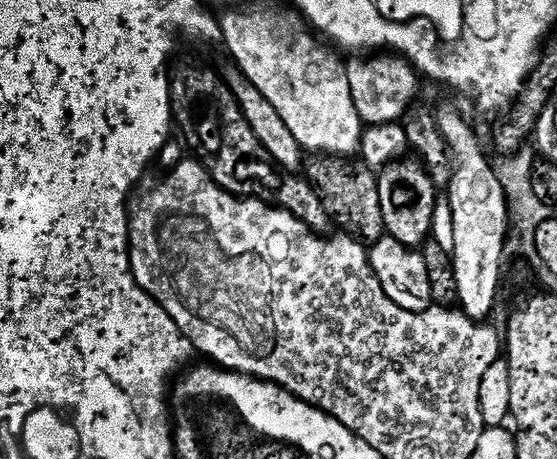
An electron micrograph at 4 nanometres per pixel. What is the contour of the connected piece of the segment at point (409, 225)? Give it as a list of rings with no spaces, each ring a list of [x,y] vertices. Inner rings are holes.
[[[404,154],[387,162],[377,173],[376,185],[385,231],[403,244],[419,245],[429,235],[438,189],[421,159],[414,154]]]

